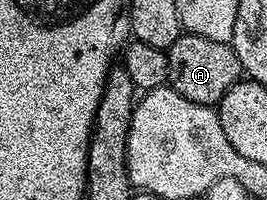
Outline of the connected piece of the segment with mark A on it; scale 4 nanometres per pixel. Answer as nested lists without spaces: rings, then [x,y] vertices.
[[[183,34],[176,38],[176,42],[172,42],[170,48],[165,49],[165,53],[168,58],[169,87],[174,88],[176,94],[188,98],[188,102],[208,104],[211,106],[217,105],[218,99],[222,97],[237,80],[243,79],[244,76],[240,58],[234,53],[233,47],[224,42],[212,42],[203,36]]]

